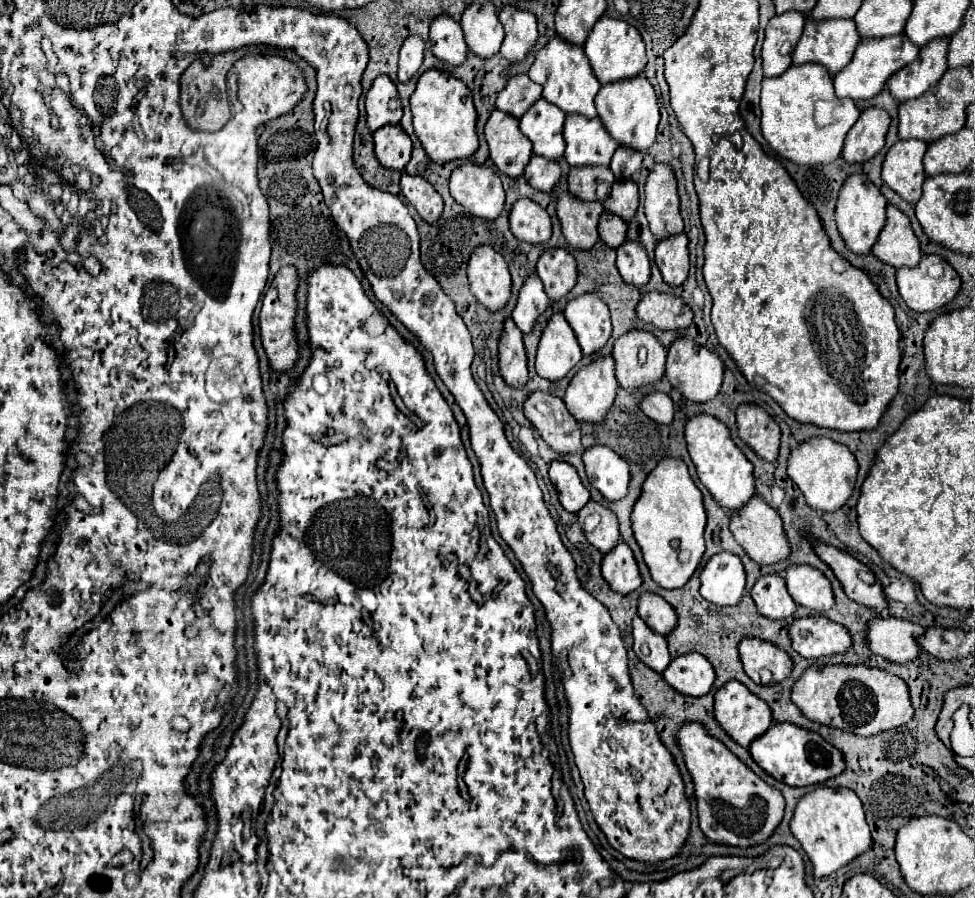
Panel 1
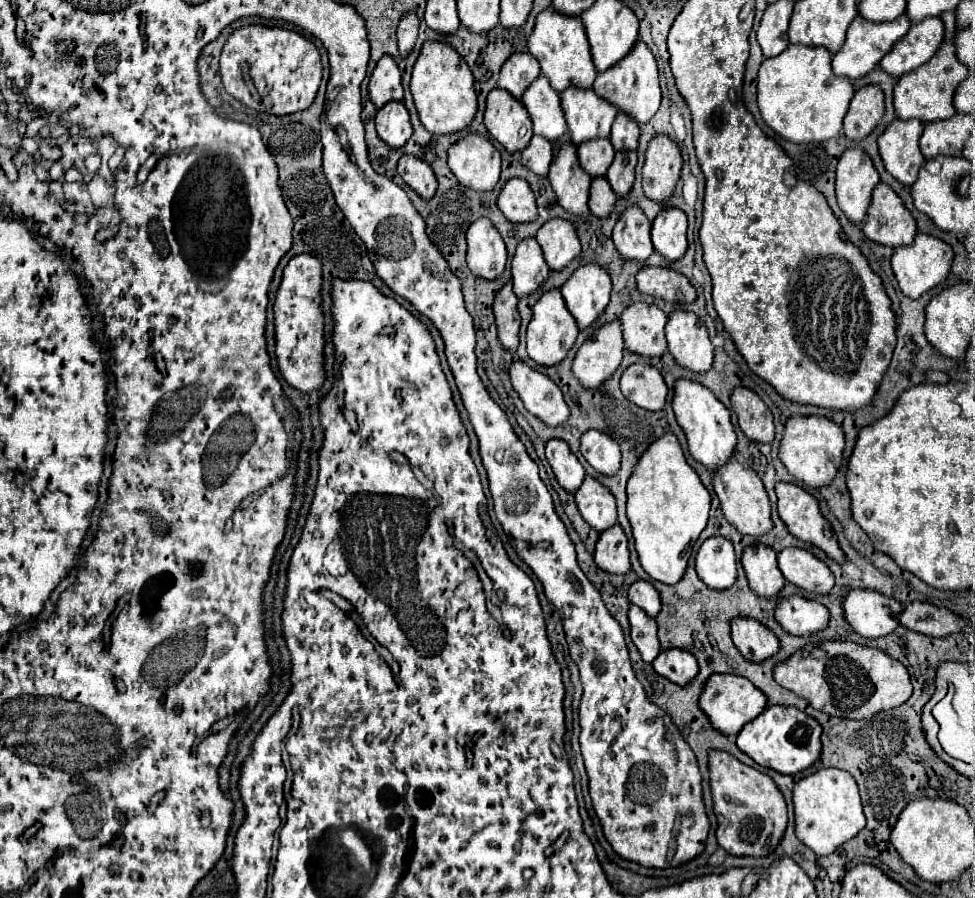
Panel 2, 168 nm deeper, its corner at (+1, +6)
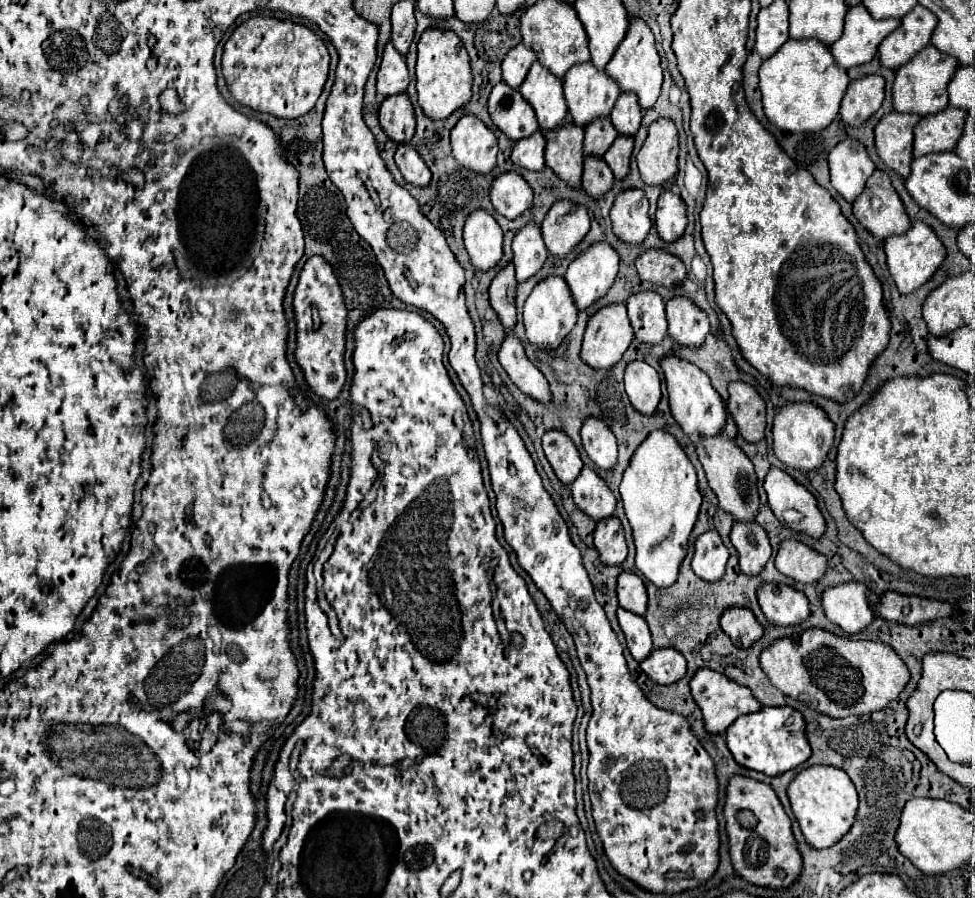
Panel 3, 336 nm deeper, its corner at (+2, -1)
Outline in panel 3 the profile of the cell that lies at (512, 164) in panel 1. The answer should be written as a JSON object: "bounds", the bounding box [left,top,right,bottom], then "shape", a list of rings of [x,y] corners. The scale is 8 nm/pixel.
{"bounds":[487,81,537,141],"shape":[[[503,81],[493,87],[487,109],[495,127],[511,141],[521,141],[537,131],[537,117],[533,117],[533,109],[529,109],[525,99]]]}

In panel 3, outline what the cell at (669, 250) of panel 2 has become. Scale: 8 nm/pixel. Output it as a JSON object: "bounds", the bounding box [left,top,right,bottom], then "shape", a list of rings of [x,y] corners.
{"bounds":[655,191,687,243],"shape":[[[671,191],[661,193],[659,207],[655,213],[655,227],[657,227],[659,237],[665,243],[673,243],[685,235],[687,215],[685,215],[685,203],[679,195]]]}

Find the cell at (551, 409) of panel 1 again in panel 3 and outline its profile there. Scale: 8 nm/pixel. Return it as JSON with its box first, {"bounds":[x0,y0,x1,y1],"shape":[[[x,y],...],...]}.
{"bounds":[499,331,551,403],"shape":[[[513,331],[507,333],[501,349],[499,349],[499,363],[511,377],[511,381],[523,391],[529,399],[537,403],[549,403],[551,401],[551,389],[545,379],[545,375],[527,359],[523,345],[513,335]]]}

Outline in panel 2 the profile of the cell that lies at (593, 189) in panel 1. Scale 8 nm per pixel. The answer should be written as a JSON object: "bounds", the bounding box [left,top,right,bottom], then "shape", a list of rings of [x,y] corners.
{"bounds":[578,138,614,178],"shape":[[[594,138],[590,142],[582,142],[582,146],[578,146],[578,160],[592,178],[606,176],[606,170],[614,160],[612,142],[608,138]]]}

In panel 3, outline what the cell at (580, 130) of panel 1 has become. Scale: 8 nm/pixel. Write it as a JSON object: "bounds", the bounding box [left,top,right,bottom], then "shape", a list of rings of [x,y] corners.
{"bounds":[563,63,621,127],"shape":[[[591,63],[575,65],[575,69],[563,77],[563,91],[567,111],[579,127],[609,117],[617,97],[621,95],[617,85],[605,77],[605,71],[593,69]]]}

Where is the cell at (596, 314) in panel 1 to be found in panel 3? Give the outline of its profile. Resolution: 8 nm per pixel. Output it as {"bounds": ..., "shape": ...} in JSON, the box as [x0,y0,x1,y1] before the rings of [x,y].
{"bounds":[565,243,619,311],"shape":[[[595,243],[583,251],[567,269],[565,281],[579,311],[599,301],[613,285],[619,269],[619,255],[607,243]]]}

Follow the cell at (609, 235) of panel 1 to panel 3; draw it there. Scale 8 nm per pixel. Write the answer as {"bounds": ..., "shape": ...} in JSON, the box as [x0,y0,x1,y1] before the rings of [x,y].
{"bounds":[583,157,615,199],"shape":[[[595,157],[585,159],[585,167],[583,167],[583,191],[589,197],[593,197],[593,199],[603,197],[613,187],[613,183],[615,183],[613,173],[605,165],[603,159],[595,159]]]}

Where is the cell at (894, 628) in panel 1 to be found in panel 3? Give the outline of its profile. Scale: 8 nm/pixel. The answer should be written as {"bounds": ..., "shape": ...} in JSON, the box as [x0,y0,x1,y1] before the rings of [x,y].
{"bounds":[823,581,879,633],"shape":[[[857,581],[831,587],[823,593],[827,619],[847,633],[859,633],[875,621],[873,605],[879,605],[879,597]]]}

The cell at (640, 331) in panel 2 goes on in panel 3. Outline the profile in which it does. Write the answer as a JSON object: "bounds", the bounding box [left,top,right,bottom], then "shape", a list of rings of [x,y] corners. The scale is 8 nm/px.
{"bounds":[627,291,667,345],"shape":[[[641,291],[627,299],[629,321],[635,339],[645,345],[659,345],[667,335],[665,303],[655,291]]]}

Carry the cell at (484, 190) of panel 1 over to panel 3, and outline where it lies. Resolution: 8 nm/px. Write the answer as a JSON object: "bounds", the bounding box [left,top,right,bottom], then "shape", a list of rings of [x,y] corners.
{"bounds":[451,115,497,175],"shape":[[[465,115],[451,131],[451,151],[459,165],[489,175],[497,165],[497,137],[477,117]]]}

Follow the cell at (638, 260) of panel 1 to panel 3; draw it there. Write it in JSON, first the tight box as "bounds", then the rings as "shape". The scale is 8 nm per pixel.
{"bounds":[611,189,651,245],"shape":[[[629,189],[617,195],[611,209],[615,237],[625,245],[641,245],[651,229],[647,209],[649,203],[641,189]]]}

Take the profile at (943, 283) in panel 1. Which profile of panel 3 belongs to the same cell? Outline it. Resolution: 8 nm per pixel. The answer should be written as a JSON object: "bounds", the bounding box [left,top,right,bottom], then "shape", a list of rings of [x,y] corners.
{"bounds":[885,221,947,295],"shape":[[[915,221],[909,227],[909,233],[905,233],[901,237],[891,237],[889,241],[885,241],[885,253],[887,253],[889,273],[901,295],[909,295],[915,289],[919,289],[921,285],[925,285],[935,275],[935,271],[941,267],[941,263],[945,261],[945,255],[947,255],[945,245],[921,221]]]}

